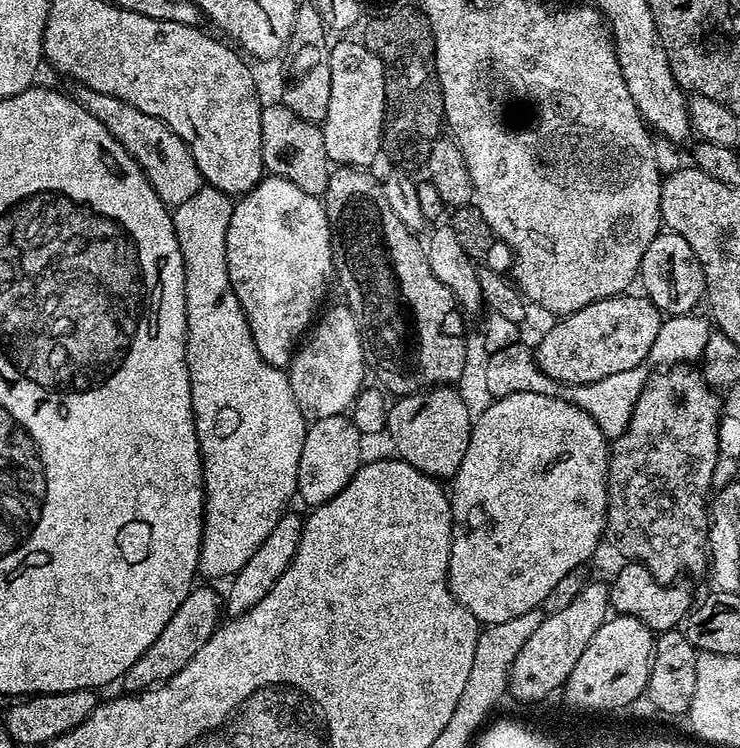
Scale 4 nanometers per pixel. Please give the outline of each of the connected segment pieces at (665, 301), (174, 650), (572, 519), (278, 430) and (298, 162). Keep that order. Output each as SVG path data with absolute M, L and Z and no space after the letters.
M661 230L646 246L646 254L642 254L642 262L638 273L638 284L641 284L643 295L647 296L655 308L661 313L671 316L687 316L693 311L696 303L703 301L706 296L704 286L704 271L690 250L690 242L682 238L682 234L671 230Z
M193 587L182 606L174 610L174 618L166 622L166 630L162 630L162 634L154 638L154 646L150 646L150 650L146 650L146 654L142 654L142 658L138 658L138 662L134 662L130 670L126 670L122 677L123 691L128 694L139 694L165 684L171 676L178 674L178 670L182 670L182 666L190 662L190 658L194 658L194 654L198 654L198 650L202 650L204 643L215 634L221 620L221 593L216 593L212 588Z
M518 392L500 399L493 399L489 408L475 417L470 434L470 446L466 446L466 458L458 466L455 476L450 480L450 499L452 502L452 545L448 563L448 588L454 598L481 625L494 625L510 622L519 615L526 614L543 605L546 594L558 586L566 574L583 569L584 563L591 558L604 536L604 522L608 519L608 458L610 440L590 413L584 412L568 398L559 400L559 395L546 393Z
M200 188L194 198L182 202L182 206L171 209L174 234L178 238L178 246L182 250L184 259L184 293L186 294L186 322L188 323L188 377L192 391L192 417L196 419L196 437L200 443L200 460L204 463L204 537L200 543L199 575L203 576L235 576L250 558L254 558L254 550L266 542L270 530L278 526L281 516L285 515L287 506L297 495L296 479L298 478L299 458L302 455L303 440L306 431L306 421L300 412L298 402L294 398L294 390L288 381L288 373L283 368L270 366L258 354L258 346L254 346L252 331L248 325L246 314L238 302L238 294L234 294L234 286L230 286L230 274L226 266L226 230L230 226L233 197L226 195L222 190Z
M282 102L265 103L260 109L262 118L262 142L264 143L264 166L273 176L281 176L294 186L306 190L306 194L323 197L332 177L333 165L326 154L326 142L319 123L298 118Z

